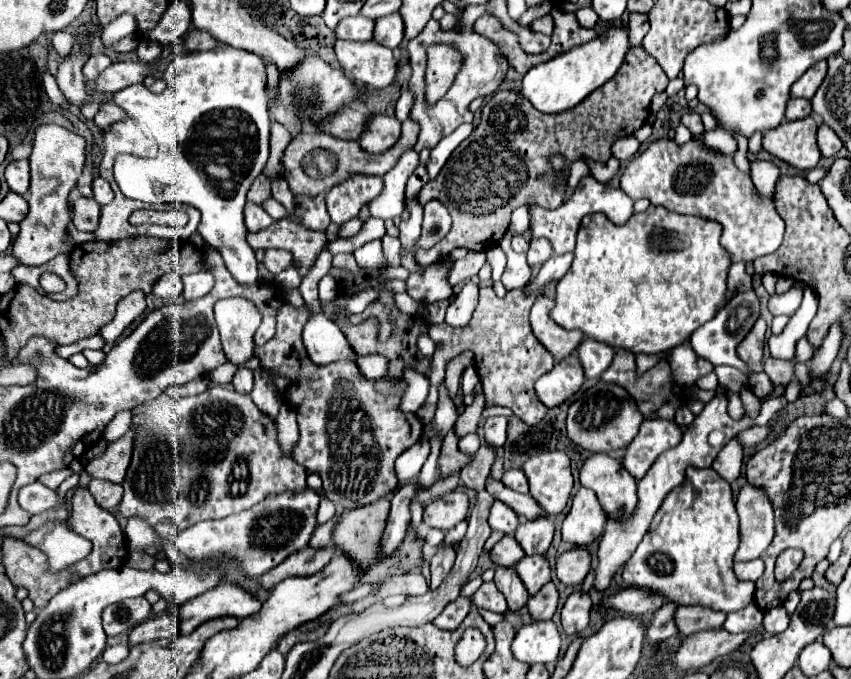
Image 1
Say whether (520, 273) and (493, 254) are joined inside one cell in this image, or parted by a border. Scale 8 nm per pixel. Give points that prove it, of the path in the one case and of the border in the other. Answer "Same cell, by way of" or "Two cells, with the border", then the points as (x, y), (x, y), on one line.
Two cells, with the border (501, 280), (502, 274), (504, 273), (507, 264), (506, 253)

